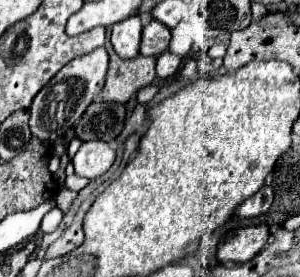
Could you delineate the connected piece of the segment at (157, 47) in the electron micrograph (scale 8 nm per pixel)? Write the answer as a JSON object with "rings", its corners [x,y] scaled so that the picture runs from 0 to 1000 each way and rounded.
{"rings":[[[507,72],[480,108],[473,108],[473,159],[467,188],[480,202],[533,202],[540,188],[560,181],[560,159],[573,144],[573,116],[547,101],[547,87]]]}

